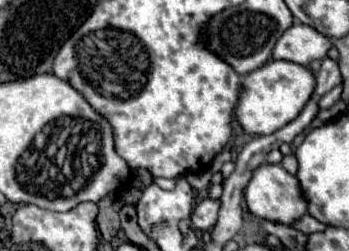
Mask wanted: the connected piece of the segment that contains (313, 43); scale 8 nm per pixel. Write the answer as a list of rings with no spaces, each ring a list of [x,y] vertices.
[[[295,23],[287,29],[273,49],[273,59],[285,59],[309,67],[313,61],[321,61],[333,47],[331,39],[313,27]]]

